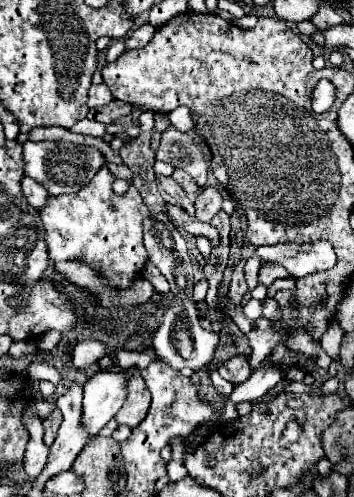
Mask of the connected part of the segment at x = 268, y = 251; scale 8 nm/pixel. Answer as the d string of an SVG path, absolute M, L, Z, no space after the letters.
M316 240L306 244L260 246L256 248L256 254L264 262L276 262L284 266L294 278L302 278L314 272L324 272L336 264L336 254L328 240Z

